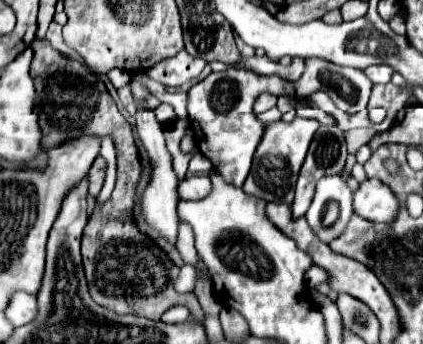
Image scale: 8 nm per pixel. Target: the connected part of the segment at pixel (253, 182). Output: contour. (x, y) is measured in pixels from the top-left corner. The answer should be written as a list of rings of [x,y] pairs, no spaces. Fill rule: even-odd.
[[[296,117],[292,123],[286,123],[282,119],[266,123],[262,141],[254,153],[250,175],[246,177],[246,183],[242,189],[246,193],[258,195],[270,203],[288,203],[290,205],[294,199],[294,189],[296,189],[296,179],[300,173],[300,167],[304,163],[312,135],[316,133],[318,127],[320,127],[318,121],[302,119],[302,117]]]

